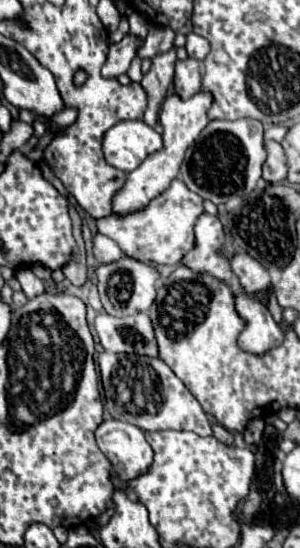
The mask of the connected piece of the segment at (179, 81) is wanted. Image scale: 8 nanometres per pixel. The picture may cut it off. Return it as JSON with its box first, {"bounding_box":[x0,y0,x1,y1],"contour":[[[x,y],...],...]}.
{"bounding_box":[174,59,202,97],"contour":[[[194,59],[176,61],[176,77],[174,77],[174,91],[180,97],[192,97],[202,87],[202,75],[200,75],[200,63]]]}

